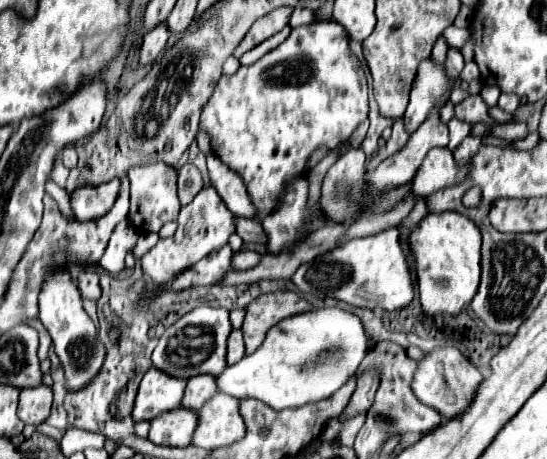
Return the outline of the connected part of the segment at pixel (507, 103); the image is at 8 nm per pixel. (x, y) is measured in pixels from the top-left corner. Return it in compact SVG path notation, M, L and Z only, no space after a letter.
M501 93L497 104L502 110L513 114L520 105L520 98L515 94Z

